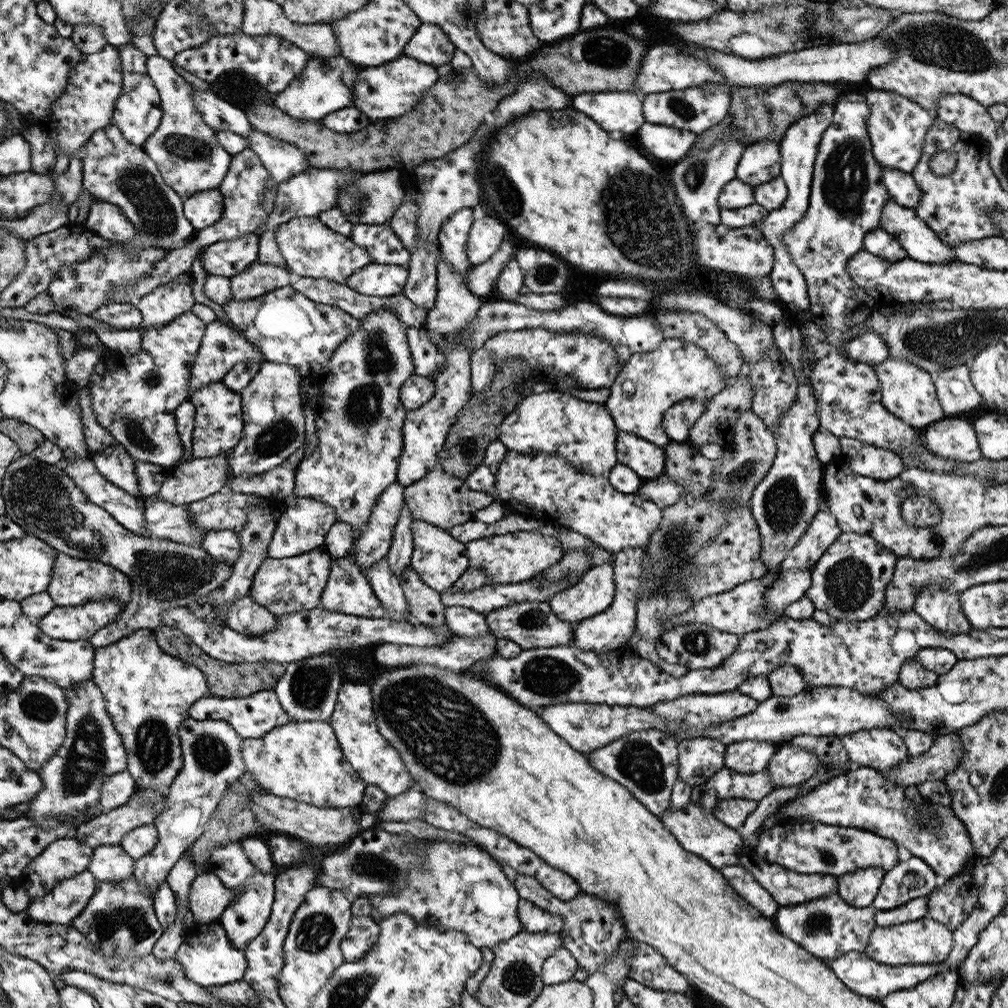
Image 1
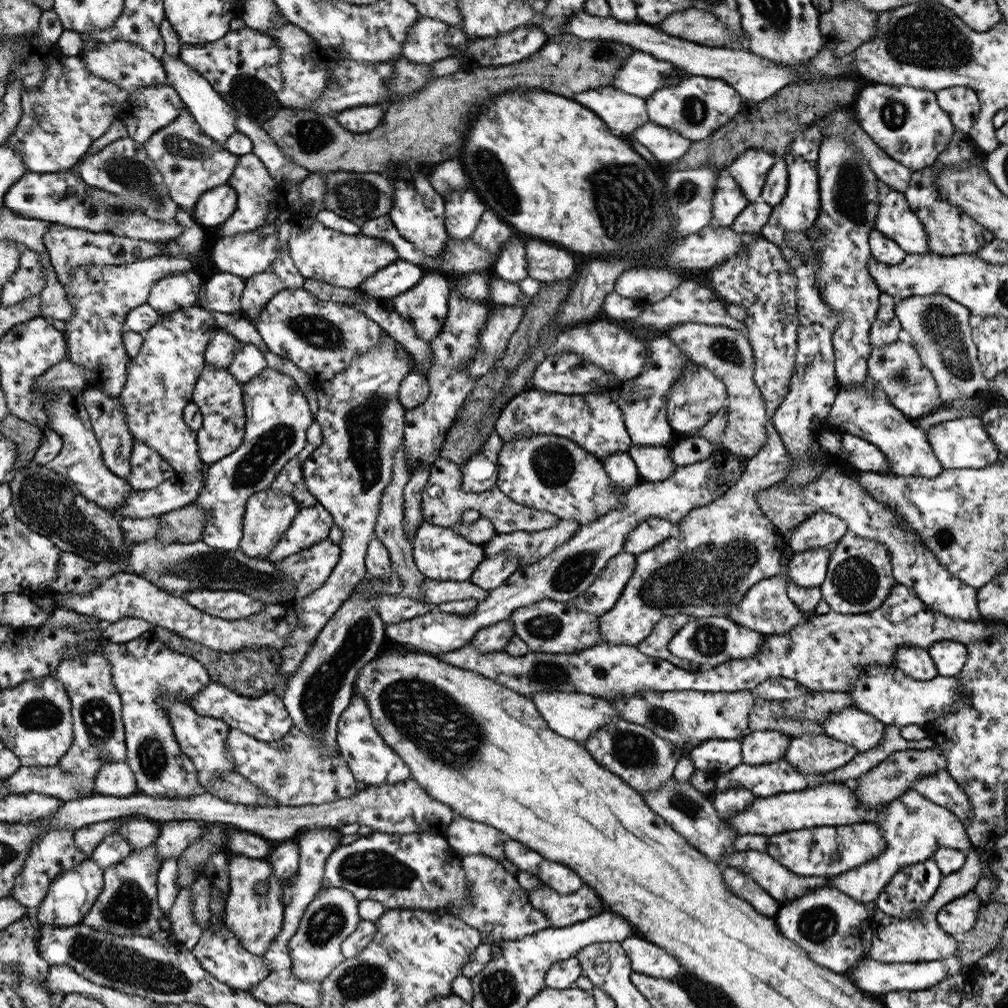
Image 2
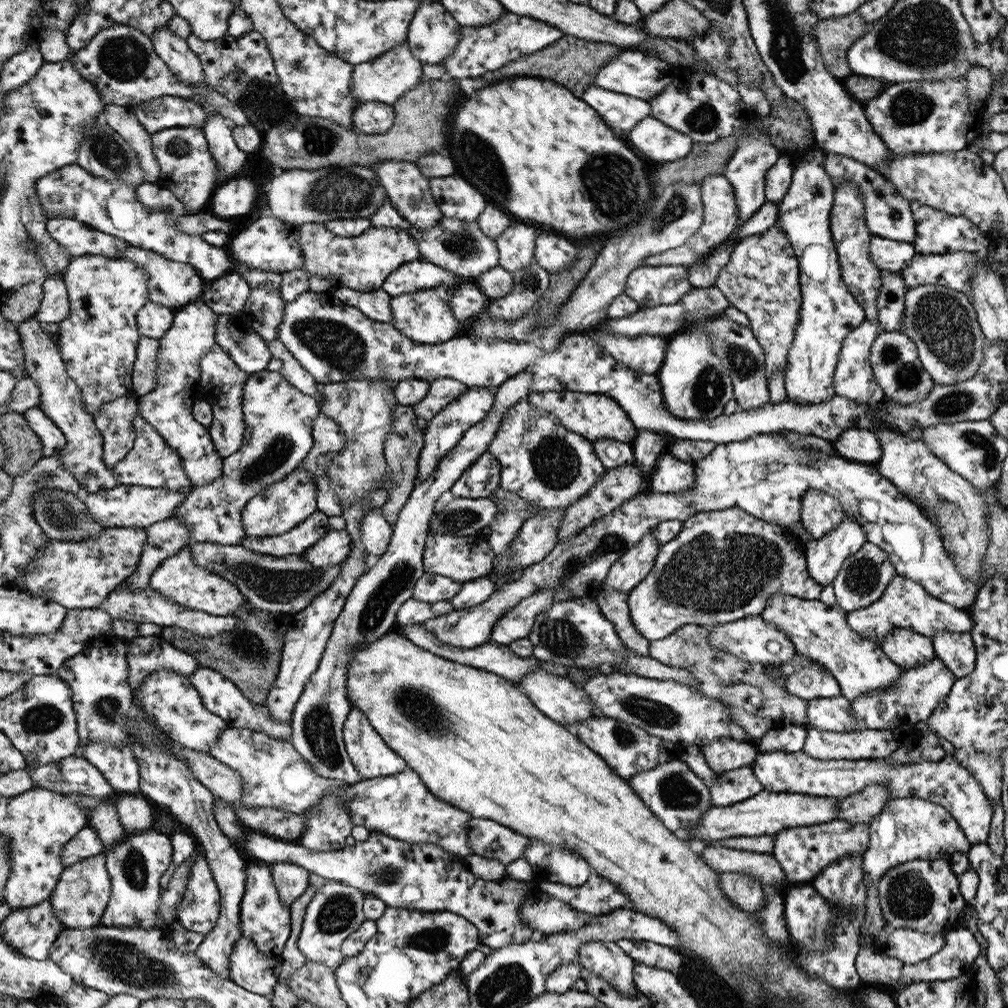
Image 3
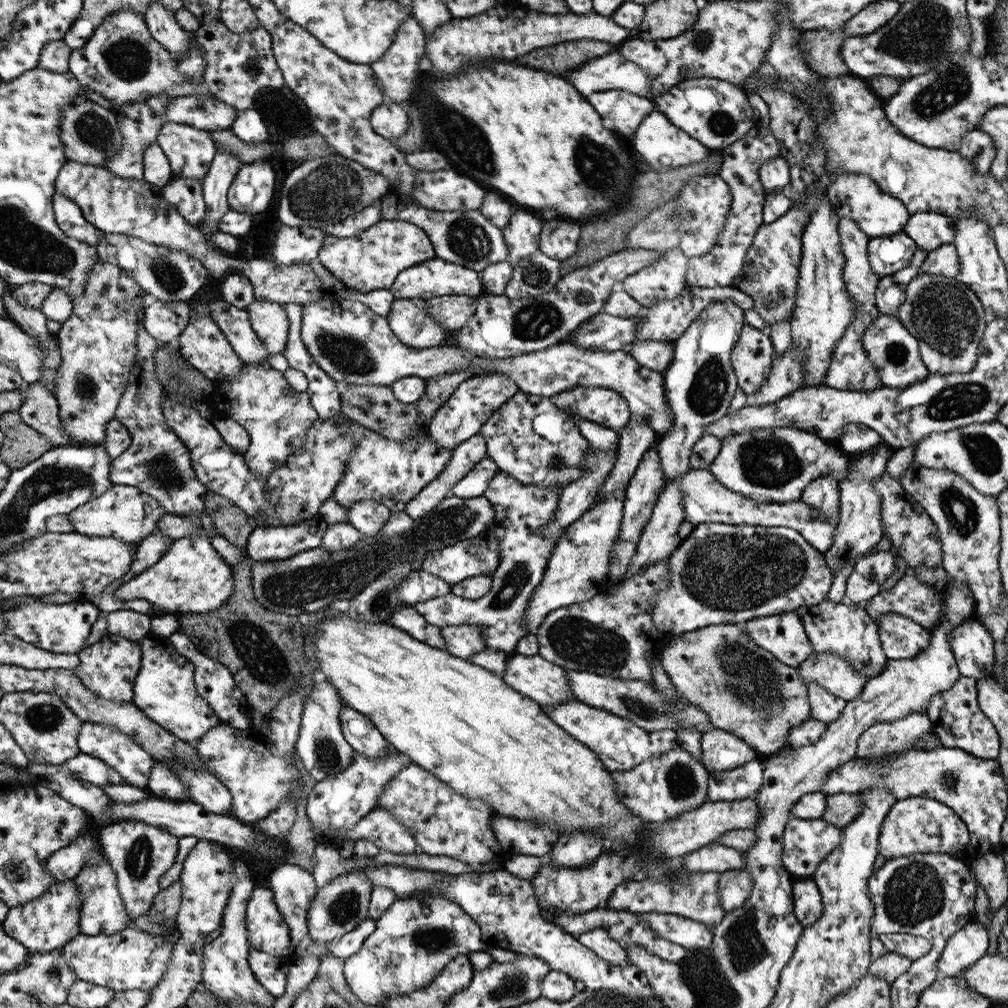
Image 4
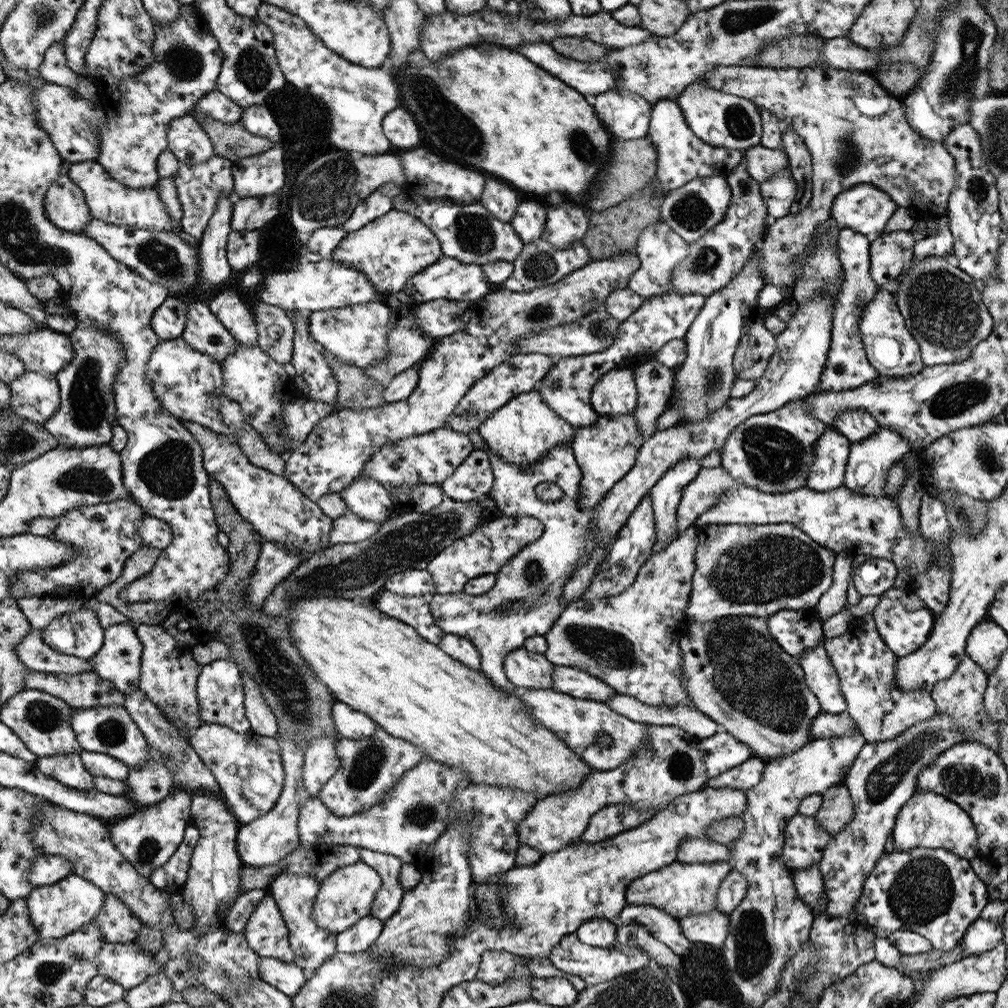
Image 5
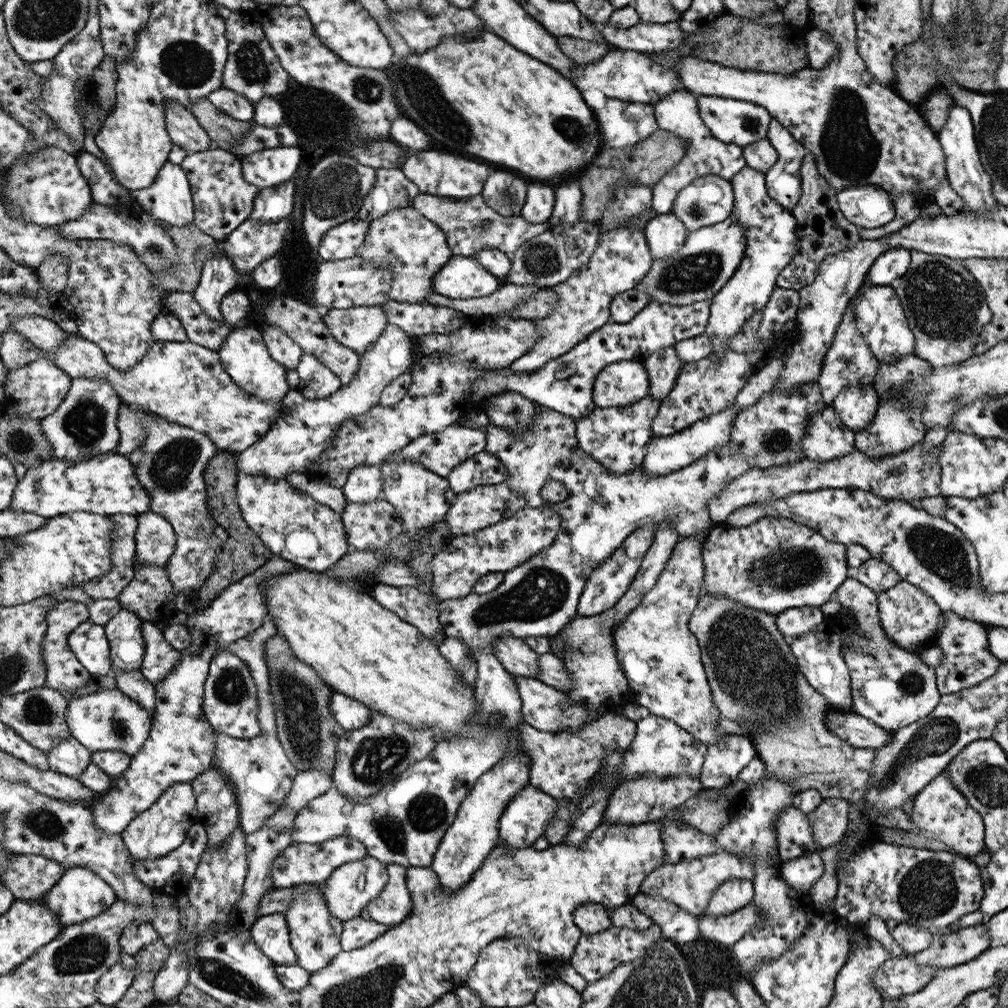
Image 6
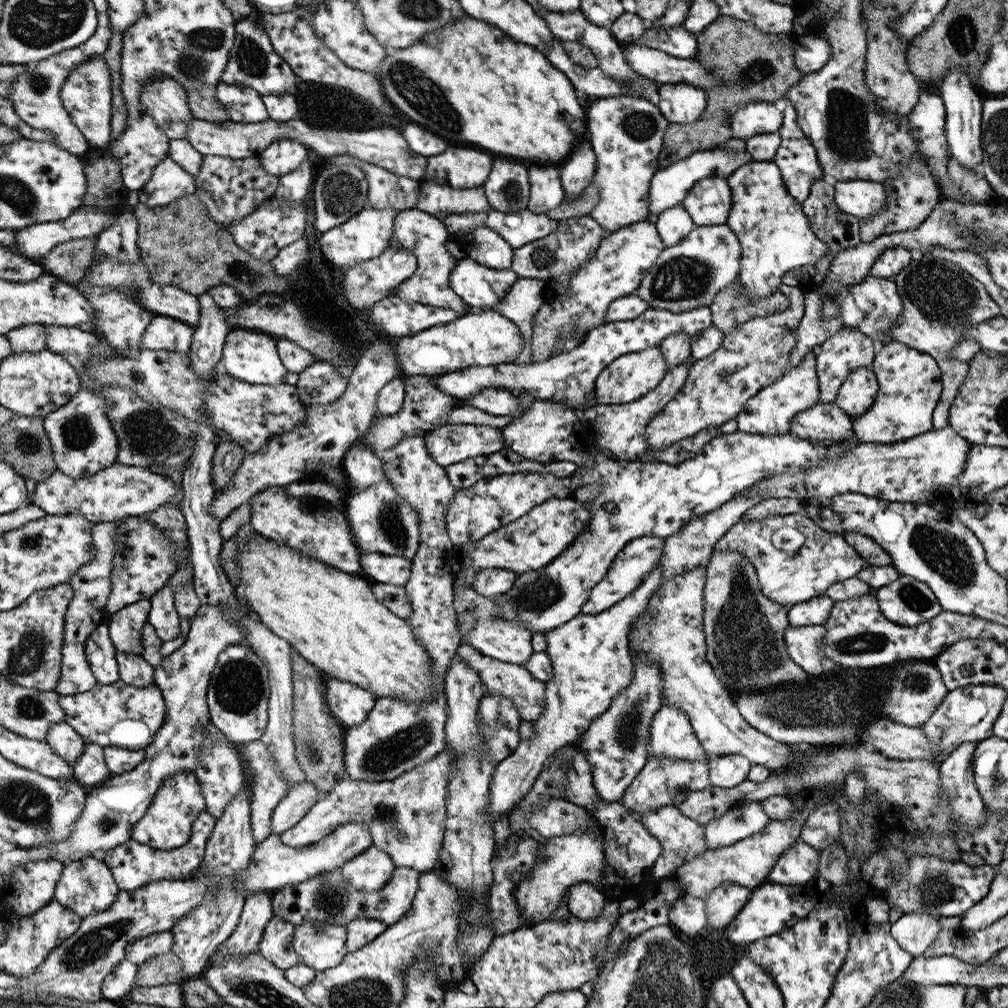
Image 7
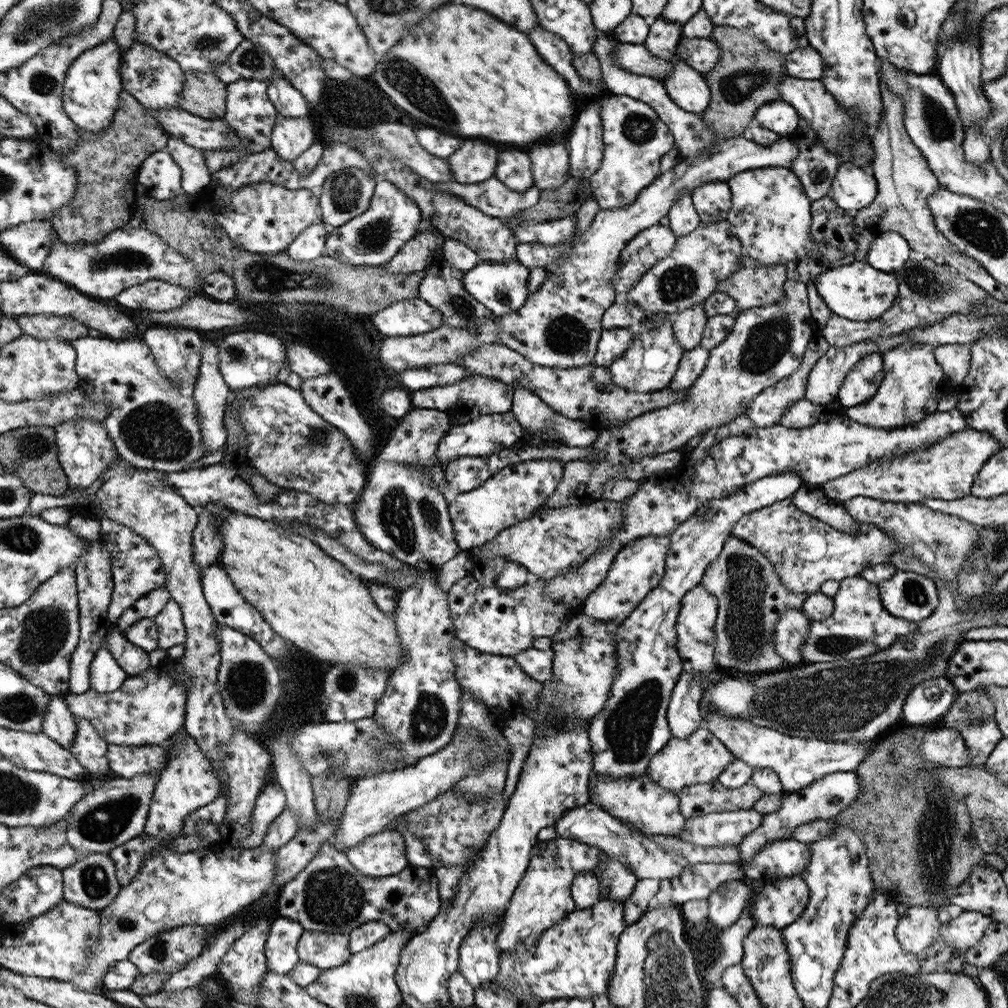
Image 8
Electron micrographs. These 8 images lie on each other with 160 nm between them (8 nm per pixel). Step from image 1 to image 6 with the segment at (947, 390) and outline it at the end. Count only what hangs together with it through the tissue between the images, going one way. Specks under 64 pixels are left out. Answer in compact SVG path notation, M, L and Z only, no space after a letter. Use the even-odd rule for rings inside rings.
M913 250L910 267L900 278L900 286L896 288L895 293L899 296L908 326L915 336L915 355L929 362L932 367L957 365L968 360L977 345L976 337L982 332L983 326L989 324L992 319L985 291L976 278L962 262L938 254L924 254Z

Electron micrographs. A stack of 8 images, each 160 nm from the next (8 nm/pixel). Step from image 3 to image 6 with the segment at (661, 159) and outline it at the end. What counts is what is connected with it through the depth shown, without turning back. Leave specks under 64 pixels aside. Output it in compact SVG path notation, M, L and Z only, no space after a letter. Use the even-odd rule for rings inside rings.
M685 89L669 92L653 105L653 109L660 129L687 140L684 156L652 187L652 208L659 214L670 213L678 191L686 188L695 178L714 174L730 180L734 174L747 166L743 157L743 147L720 142L711 136L710 130L700 118L694 93Z

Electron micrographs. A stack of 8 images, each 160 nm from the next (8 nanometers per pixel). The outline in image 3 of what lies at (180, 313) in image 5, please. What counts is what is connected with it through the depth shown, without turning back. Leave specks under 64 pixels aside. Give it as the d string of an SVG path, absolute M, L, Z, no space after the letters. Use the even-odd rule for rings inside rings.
M153 301L148 302L137 314L137 326L141 336L159 339L172 326L176 309L170 309Z

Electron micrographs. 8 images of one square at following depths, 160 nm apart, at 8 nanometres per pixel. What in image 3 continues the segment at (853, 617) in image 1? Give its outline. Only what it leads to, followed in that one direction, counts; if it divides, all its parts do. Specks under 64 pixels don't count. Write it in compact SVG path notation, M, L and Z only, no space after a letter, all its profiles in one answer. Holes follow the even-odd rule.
M866 541L860 550L857 550L854 554L851 554L844 562L842 562L839 568L836 578L831 585L834 589L836 602L842 610L850 612L870 606L873 602L876 602L886 590L888 583L897 575L895 566L889 561L889 556L879 546Z

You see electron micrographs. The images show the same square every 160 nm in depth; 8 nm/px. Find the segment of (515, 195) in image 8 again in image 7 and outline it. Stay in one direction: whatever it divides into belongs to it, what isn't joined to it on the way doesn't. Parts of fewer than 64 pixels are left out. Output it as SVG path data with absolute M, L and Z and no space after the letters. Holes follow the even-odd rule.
M422 181L416 209L435 215L436 213L452 214L466 211L482 212L493 208L483 186L460 190L444 184Z

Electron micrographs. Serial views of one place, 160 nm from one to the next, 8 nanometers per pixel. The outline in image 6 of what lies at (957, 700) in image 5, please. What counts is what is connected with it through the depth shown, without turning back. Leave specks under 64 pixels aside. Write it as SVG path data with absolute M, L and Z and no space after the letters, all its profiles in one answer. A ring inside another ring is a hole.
M952 611L942 614L945 625L937 642L943 652L943 663L935 669L936 682L941 695L954 694L971 686L976 686L994 675L1002 660L998 660L987 647L987 627L974 620L958 616Z

